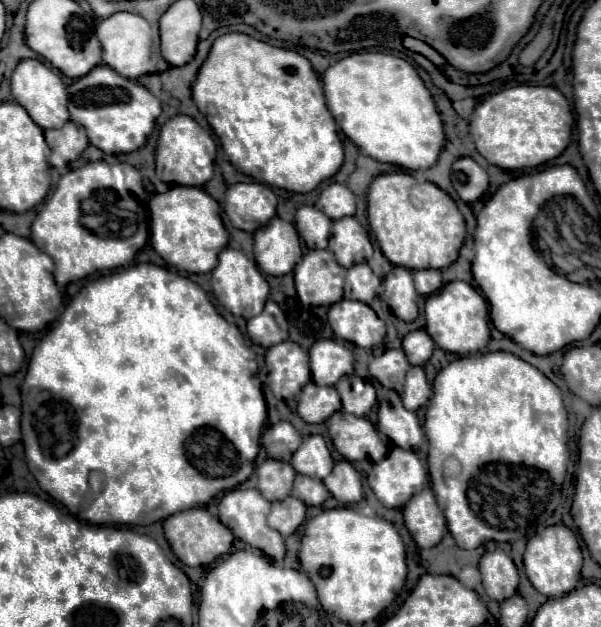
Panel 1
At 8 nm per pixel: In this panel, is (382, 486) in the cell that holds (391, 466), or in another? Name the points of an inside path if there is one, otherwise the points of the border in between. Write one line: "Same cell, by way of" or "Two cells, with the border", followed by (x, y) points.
Same cell, by way of (385, 475)

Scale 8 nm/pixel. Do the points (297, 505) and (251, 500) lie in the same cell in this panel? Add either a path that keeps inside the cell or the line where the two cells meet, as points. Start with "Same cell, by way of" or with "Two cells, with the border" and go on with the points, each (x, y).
Two cells, with the border (272, 503), (270, 513), (268, 513), (267, 516), (267, 524), (271, 528), (274, 528), (277, 532), (279, 532), (281, 536), (284, 536), (286, 539)

